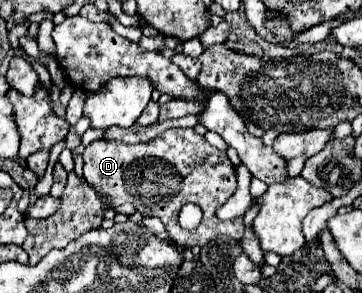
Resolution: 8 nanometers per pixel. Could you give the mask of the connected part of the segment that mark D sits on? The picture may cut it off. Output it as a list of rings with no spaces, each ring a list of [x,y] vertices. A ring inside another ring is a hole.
[[[168,128],[158,138],[132,146],[98,140],[86,146],[82,156],[84,180],[100,196],[106,196],[112,208],[130,202],[144,218],[160,218],[166,226],[166,232],[178,246],[204,246],[224,234],[234,240],[242,240],[242,220],[222,222],[216,216],[216,210],[236,192],[236,170],[224,150],[212,148],[204,136],[196,134],[192,128]],[[188,202],[198,204],[204,212],[200,226],[192,232],[178,224],[178,212]]]

